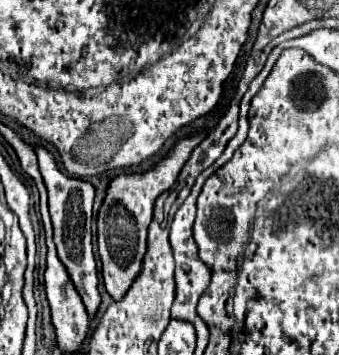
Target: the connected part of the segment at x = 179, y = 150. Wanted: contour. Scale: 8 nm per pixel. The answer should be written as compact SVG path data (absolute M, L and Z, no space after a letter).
M196 132L192 136L176 140L176 144L168 150L168 154L156 162L146 172L130 172L114 176L112 182L106 188L106 198L98 212L98 248L100 248L100 260L102 260L102 274L106 282L106 290L114 300L120 300L122 294L126 294L128 286L132 284L132 278L140 272L144 250L146 250L146 232L148 224L152 220L152 208L154 200L172 186L176 180L176 174L188 160L194 146L202 142L202 138L208 132Z

